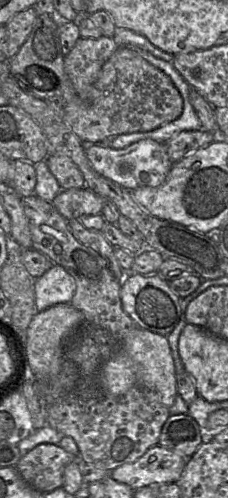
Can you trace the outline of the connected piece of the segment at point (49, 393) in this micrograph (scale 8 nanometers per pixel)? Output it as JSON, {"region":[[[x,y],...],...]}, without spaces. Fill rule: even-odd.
{"region":[[[35,195],[21,197],[20,200],[29,223],[32,249],[62,266],[74,278],[76,290],[70,304],[83,314],[82,324],[65,343],[59,372],[48,380],[34,381],[46,425],[74,439],[84,463],[113,471],[124,464],[135,462],[149,448],[158,445],[162,427],[170,416],[169,408],[161,402],[156,390],[143,385],[135,385],[120,397],[108,396],[102,392],[101,367],[120,348],[127,333],[139,327],[122,308],[121,282],[114,277],[105,260],[96,251],[83,245],[72,235],[67,228],[67,219],[57,212],[52,202],[46,202]]]}

